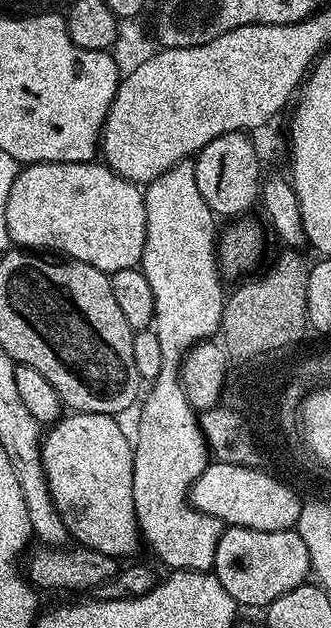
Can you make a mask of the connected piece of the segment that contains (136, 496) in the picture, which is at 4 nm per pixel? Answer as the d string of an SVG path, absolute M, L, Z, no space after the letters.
M190 160L177 163L157 179L146 182L143 189L145 199L145 251L141 268L149 287L153 287L155 300L155 334L161 343L161 375L150 386L151 394L144 396L143 410L139 413L139 430L133 433L133 503L139 524L139 532L148 545L165 564L168 570L191 569L195 573L210 570L215 564L217 543L225 528L222 521L211 517L191 504L191 485L205 471L209 464L207 441L199 425L197 410L189 403L179 381L179 367L183 357L200 341L214 338L223 323L224 282L221 280L217 260L217 218L211 212L209 203L201 199L197 188L195 167Z

